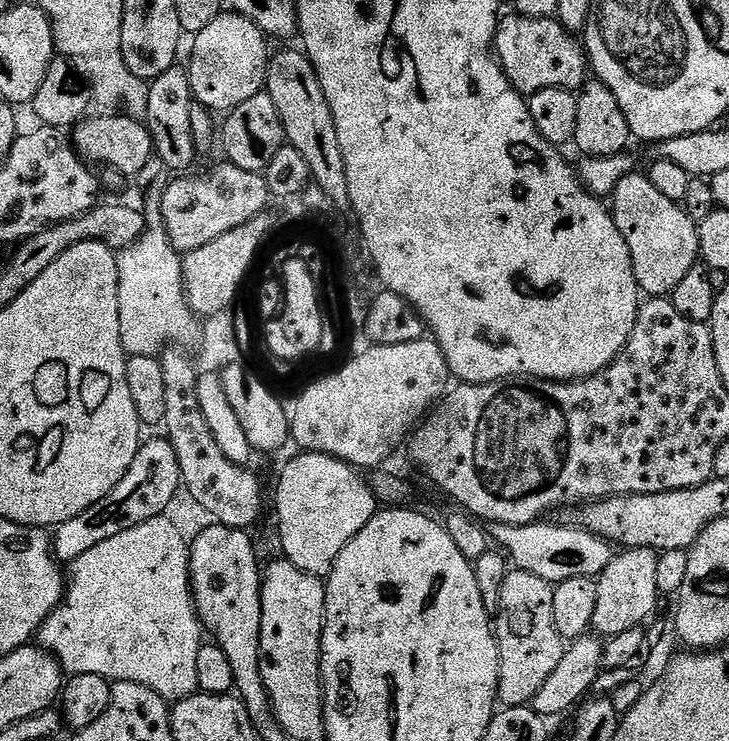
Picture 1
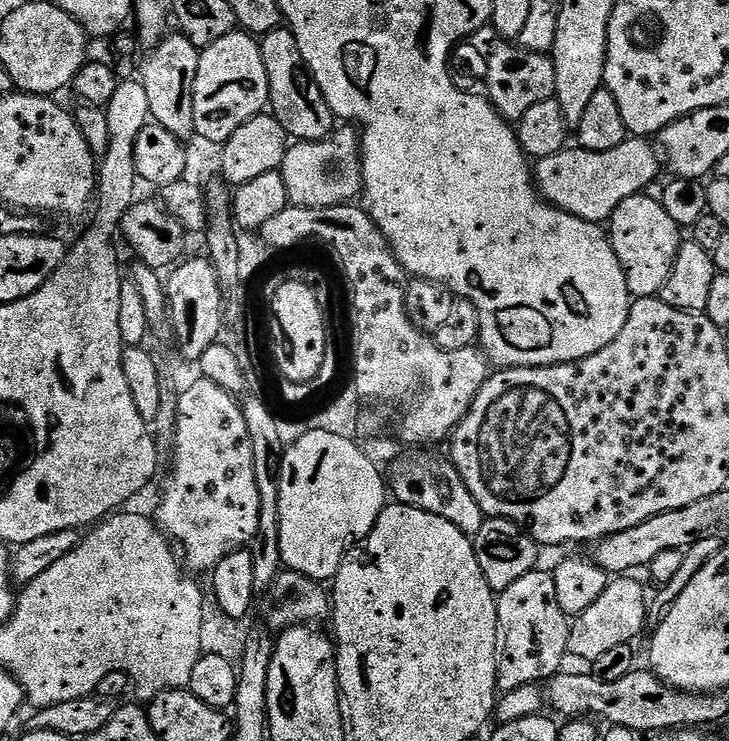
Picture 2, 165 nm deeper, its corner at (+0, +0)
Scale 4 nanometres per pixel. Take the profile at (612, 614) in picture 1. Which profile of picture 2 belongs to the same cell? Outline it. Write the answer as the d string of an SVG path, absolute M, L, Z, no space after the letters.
M632 578L609 579L606 590L602 590L598 602L590 606L582 615L571 621L568 630L568 651L580 660L591 662L602 658L609 650L632 644L635 636L644 628L648 620L648 600L644 597L644 588Z

